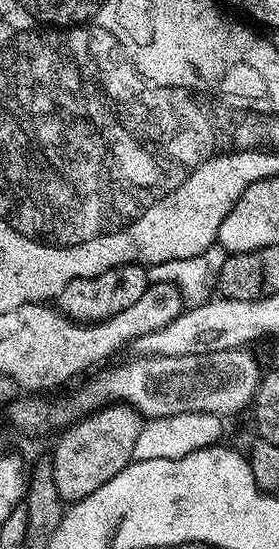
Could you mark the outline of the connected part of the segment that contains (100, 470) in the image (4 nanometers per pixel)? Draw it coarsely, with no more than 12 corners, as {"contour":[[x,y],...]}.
{"contour":[[113,403],[50,453],[65,503],[131,465],[145,418]]}

